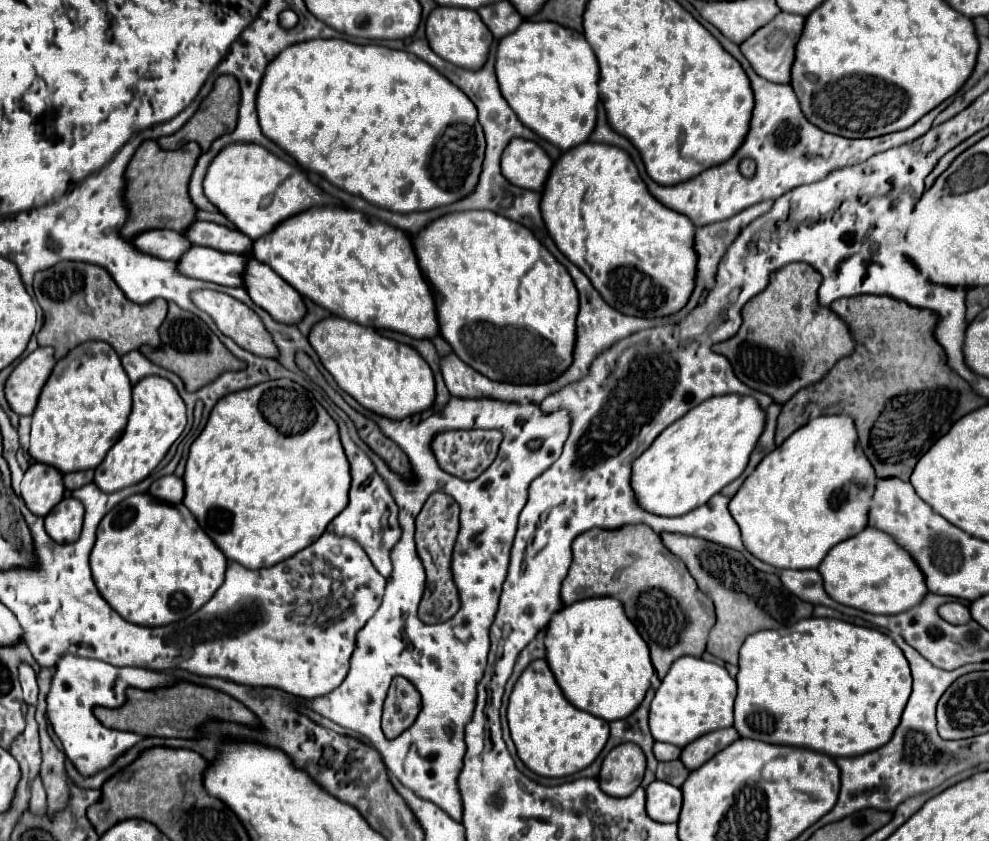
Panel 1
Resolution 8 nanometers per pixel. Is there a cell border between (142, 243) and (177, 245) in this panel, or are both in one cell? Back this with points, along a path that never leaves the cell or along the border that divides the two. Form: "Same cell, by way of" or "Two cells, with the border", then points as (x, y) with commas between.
Same cell, by way of (160, 243)

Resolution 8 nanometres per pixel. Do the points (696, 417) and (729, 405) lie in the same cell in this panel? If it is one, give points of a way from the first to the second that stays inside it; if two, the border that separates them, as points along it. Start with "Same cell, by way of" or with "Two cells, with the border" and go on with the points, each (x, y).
Same cell, by way of (714, 413)

